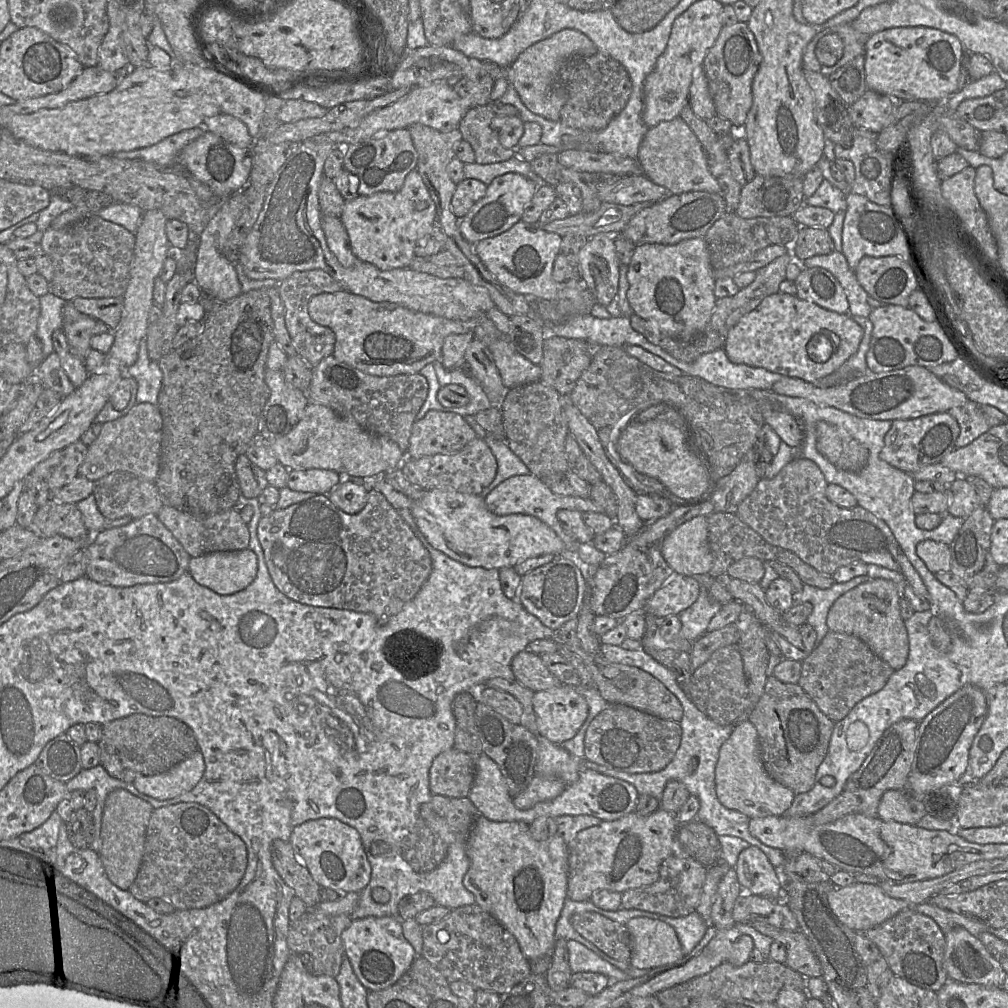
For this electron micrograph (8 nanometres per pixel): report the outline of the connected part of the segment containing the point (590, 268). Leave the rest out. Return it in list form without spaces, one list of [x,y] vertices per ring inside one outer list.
[[[599,233],[589,238],[579,251],[579,264],[582,283],[593,292],[599,304],[604,307],[609,305],[619,286],[619,262],[612,235]]]

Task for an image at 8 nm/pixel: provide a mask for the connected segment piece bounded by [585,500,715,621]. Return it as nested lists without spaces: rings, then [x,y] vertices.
[[[711,500],[697,506],[672,509],[668,515],[652,521],[643,533],[631,538],[621,550],[607,555],[597,567],[585,569],[588,572],[589,604],[594,614],[622,621],[631,613],[641,612],[645,602],[675,573],[661,553],[664,539],[692,518],[707,517],[714,512]]]

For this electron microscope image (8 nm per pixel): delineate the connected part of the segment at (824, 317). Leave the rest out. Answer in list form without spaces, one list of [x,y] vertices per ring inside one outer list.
[[[775,293],[765,297],[727,333],[723,349],[734,364],[764,368],[809,383],[838,370],[860,345],[864,331],[850,314],[839,314],[796,296]]]

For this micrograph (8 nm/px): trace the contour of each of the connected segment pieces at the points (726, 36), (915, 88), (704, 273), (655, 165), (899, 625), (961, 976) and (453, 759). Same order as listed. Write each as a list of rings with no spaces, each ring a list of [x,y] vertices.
[[[739,21],[731,26],[722,27],[717,40],[704,58],[703,68],[708,82],[709,93],[715,107],[715,115],[727,120],[735,131],[742,129],[751,108],[752,82],[758,72],[760,62],[760,53],[752,32],[746,23]]]
[[[894,27],[868,37],[865,80],[869,90],[896,102],[944,102],[958,91],[965,49],[957,37],[930,27]]]
[[[703,237],[671,245],[646,243],[635,246],[627,280],[627,300],[633,313],[655,323],[664,335],[690,340],[709,326],[716,302],[715,279]]]
[[[680,117],[660,122],[648,129],[639,146],[638,161],[643,174],[654,183],[665,187],[669,194],[691,191],[720,194],[720,187],[708,169],[702,146]]]
[[[869,579],[846,592],[834,602],[828,612],[826,623],[829,631],[859,638],[894,671],[901,669],[909,655],[907,630],[899,607],[901,588],[889,580]]]
[[[962,927],[945,934],[943,967],[950,980],[964,984],[1001,988],[1007,977],[981,941]]]
[[[455,747],[439,753],[428,771],[432,794],[453,798],[468,796],[476,775],[476,758]]]

